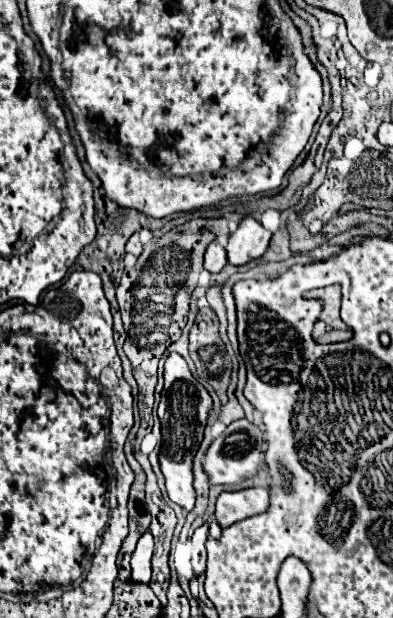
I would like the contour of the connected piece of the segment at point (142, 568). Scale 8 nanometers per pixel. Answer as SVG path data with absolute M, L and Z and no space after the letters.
M146 532L138 540L138 546L136 546L136 550L132 554L132 560L130 560L134 582L150 584L150 558L152 558L152 548L154 548L154 540L152 540L150 532Z

